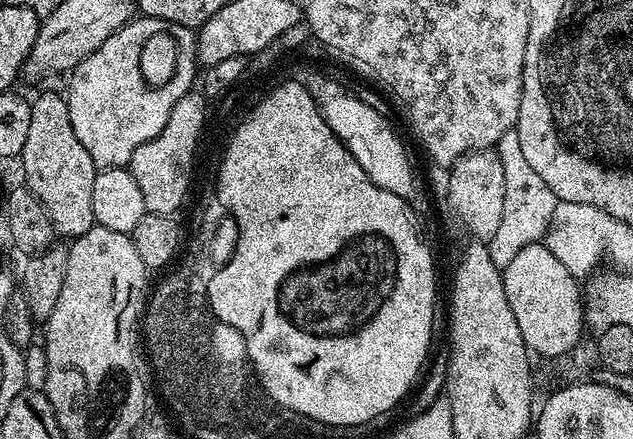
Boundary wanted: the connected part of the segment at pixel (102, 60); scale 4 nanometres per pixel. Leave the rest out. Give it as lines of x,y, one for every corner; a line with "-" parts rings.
134,17
73,68
68,79
71,129
75,129
83,149
91,153
91,161
101,169
128,168
135,149
160,133
171,109
175,109
175,101
194,90
198,82
194,28

